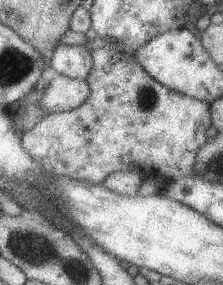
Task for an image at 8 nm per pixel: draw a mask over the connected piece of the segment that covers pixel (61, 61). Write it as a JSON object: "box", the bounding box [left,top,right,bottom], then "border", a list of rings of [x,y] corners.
{"box":[48,45,92,80],"border":[[[57,45],[52,50],[48,70],[51,74],[84,80],[92,68],[90,51],[84,46]]]}

